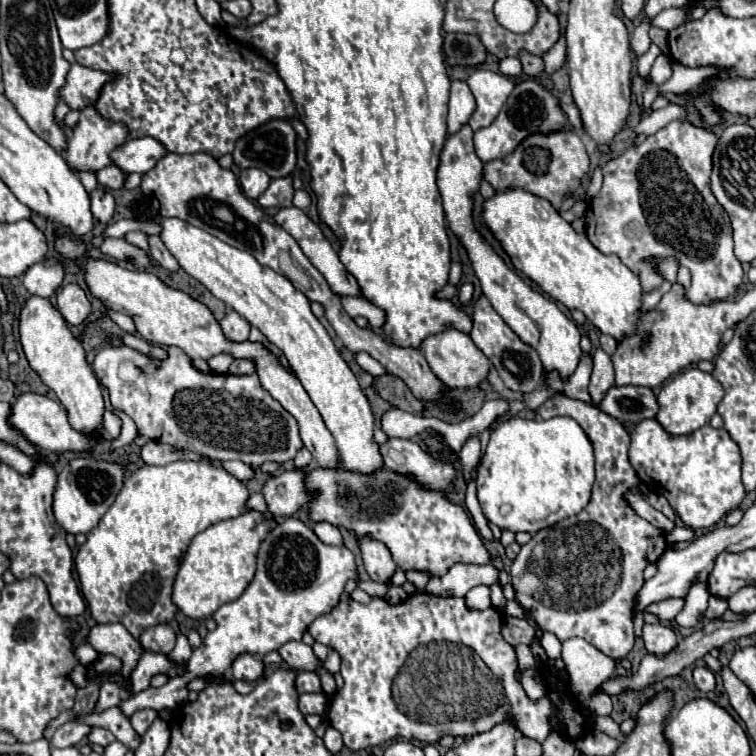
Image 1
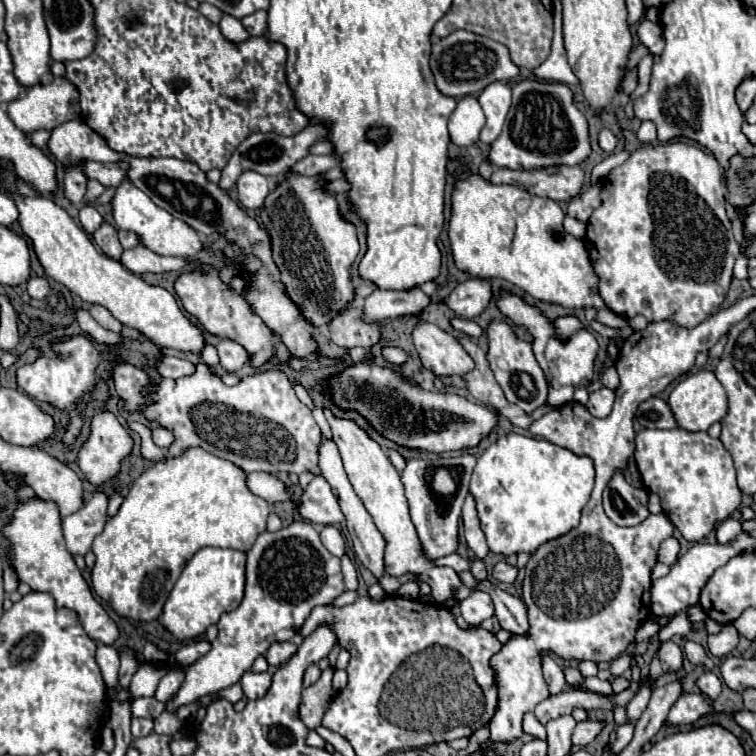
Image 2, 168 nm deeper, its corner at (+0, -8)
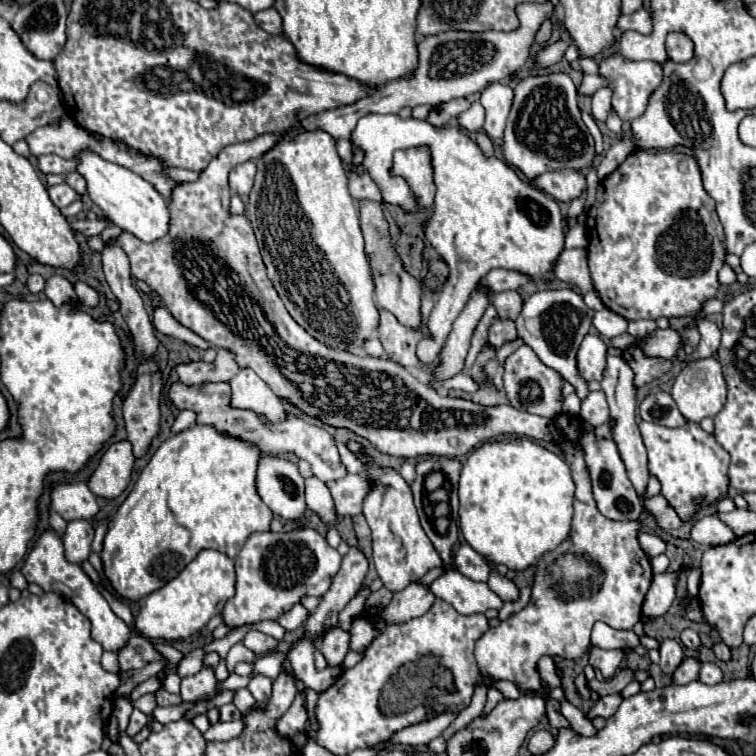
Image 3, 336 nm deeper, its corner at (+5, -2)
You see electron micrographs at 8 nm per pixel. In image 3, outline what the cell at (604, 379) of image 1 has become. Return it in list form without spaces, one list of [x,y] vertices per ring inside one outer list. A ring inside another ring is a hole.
[[[592,391],[592,393],[582,401],[580,417],[582,417],[584,421],[588,421],[590,425],[602,425],[602,423],[606,423],[606,421],[610,419],[606,395],[604,395],[602,391]]]

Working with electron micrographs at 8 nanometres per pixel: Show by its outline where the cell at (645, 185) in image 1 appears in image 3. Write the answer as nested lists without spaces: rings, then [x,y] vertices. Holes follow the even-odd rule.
[[[640,149],[632,155],[628,155],[626,161],[610,177],[606,177],[600,185],[602,185],[602,191],[596,191],[596,203],[588,211],[586,235],[588,235],[588,267],[592,273],[594,289],[598,291],[602,303],[628,321],[630,319],[658,319],[658,317],[668,317],[668,319],[672,319],[672,317],[678,317],[678,319],[698,317],[704,303],[712,297],[716,297],[716,293],[720,289],[718,271],[722,269],[724,259],[726,259],[724,229],[722,229],[722,223],[720,223],[718,213],[716,213],[716,203],[706,193],[706,189],[702,185],[698,161],[692,155],[680,153],[680,151],[646,151],[646,149]]]

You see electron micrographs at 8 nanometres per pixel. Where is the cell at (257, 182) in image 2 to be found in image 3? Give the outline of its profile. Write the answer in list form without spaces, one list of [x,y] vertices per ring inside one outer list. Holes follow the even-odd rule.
[[[246,161],[242,165],[236,165],[230,171],[230,189],[232,189],[232,193],[248,197],[248,193],[252,191],[252,185],[254,185],[254,177],[256,177],[256,163],[254,161]]]

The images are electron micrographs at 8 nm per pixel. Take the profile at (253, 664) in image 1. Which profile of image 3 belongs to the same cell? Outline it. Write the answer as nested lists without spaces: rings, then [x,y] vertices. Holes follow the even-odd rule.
[[[252,675],[248,691],[252,693],[252,697],[258,703],[266,703],[266,699],[270,697],[270,691],[272,691],[272,679],[264,677],[264,675]]]

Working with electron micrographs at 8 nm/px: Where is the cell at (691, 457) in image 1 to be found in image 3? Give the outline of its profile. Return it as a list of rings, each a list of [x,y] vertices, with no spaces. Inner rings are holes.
[[[642,421],[640,433],[648,449],[648,473],[660,481],[662,485],[660,493],[674,507],[674,511],[682,521],[692,521],[704,507],[726,497],[730,485],[728,477],[730,455],[714,439],[714,435],[706,433],[698,423],[688,421],[682,427],[668,429],[656,423]],[[696,499],[700,499],[700,503],[696,503]]]

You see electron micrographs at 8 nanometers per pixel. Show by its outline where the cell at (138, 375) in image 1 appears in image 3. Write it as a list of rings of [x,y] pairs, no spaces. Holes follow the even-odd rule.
[[[178,381],[178,383],[170,385],[168,401],[170,401],[170,405],[174,405],[180,411],[184,411],[184,409],[194,411],[198,425],[210,425],[216,431],[224,433],[226,437],[236,437],[240,441],[256,445],[260,449],[262,457],[264,455],[276,457],[276,455],[284,455],[284,453],[294,453],[298,459],[304,459],[310,463],[314,477],[318,477],[320,481],[334,481],[334,479],[342,479],[346,475],[346,469],[340,463],[340,455],[338,455],[338,449],[334,445],[334,439],[322,427],[306,423],[290,411],[286,411],[284,421],[270,421],[264,415],[258,415],[254,411],[232,407],[228,383],[184,385],[182,381]]]

